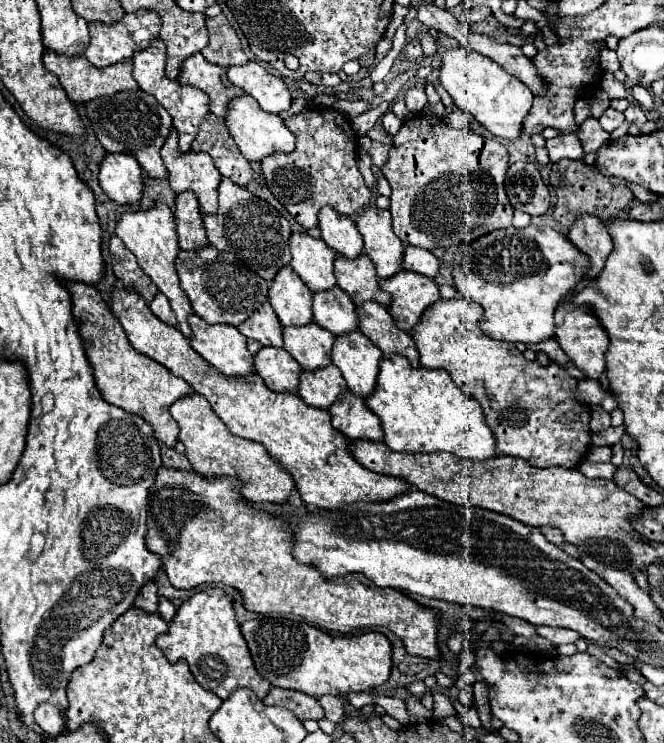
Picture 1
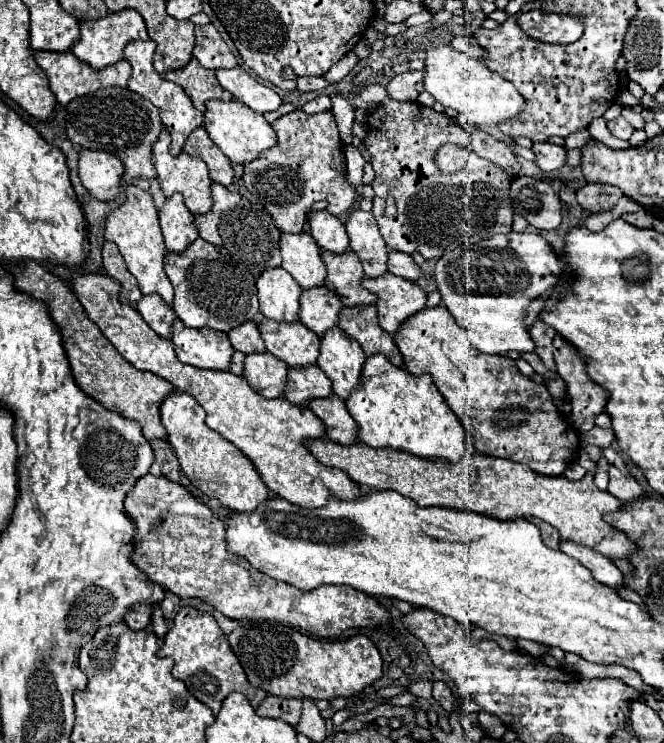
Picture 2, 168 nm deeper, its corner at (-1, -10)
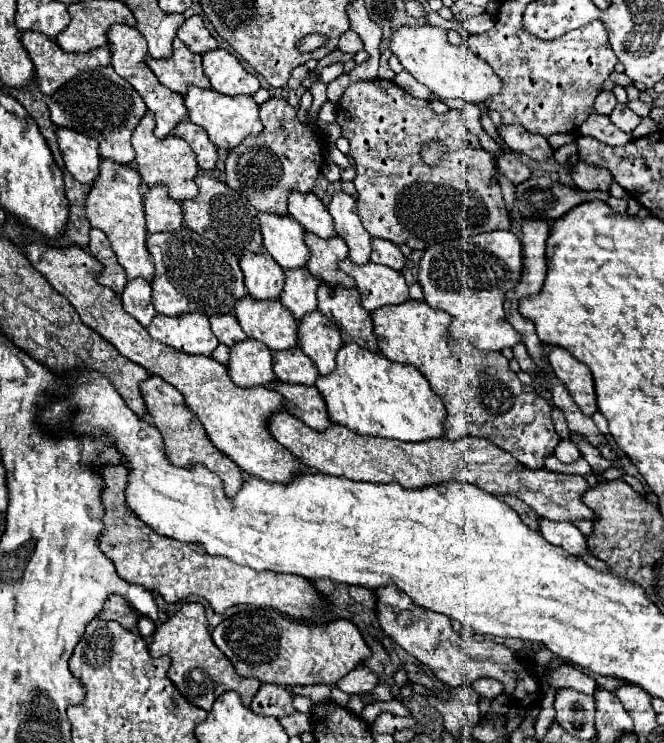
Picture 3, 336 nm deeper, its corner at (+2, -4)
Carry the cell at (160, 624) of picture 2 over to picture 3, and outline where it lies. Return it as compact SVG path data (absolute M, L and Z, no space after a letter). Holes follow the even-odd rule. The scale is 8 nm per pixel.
M140 616L140 620L138 620L138 632L140 632L140 636L144 636L144 640L150 640L152 634L154 634L154 630L156 630L156 624L150 618Z

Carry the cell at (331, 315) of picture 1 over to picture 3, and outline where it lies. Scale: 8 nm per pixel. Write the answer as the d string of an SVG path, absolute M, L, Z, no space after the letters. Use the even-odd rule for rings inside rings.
M306 268L298 270L286 270L286 284L280 296L280 302L294 314L296 320L302 320L302 316L318 310L318 298L316 290L322 284L318 278L314 278Z

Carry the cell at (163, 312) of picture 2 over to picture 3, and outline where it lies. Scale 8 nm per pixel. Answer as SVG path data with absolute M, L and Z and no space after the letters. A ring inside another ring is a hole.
M130 280L126 290L120 294L120 300L128 314L132 314L142 326L150 324L156 316L156 308L152 302L152 286L146 280Z

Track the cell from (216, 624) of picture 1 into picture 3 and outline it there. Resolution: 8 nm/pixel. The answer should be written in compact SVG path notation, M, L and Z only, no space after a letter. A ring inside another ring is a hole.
M194 602L184 604L172 618L168 618L160 628L156 628L148 644L148 650L150 650L150 656L154 658L158 656L172 658L168 678L176 684L176 688L182 692L182 696L188 702L204 710L210 710L214 700L228 690L238 692L242 696L242 704L248 706L260 688L260 680L238 676L232 662L226 658L226 654L214 644L214 640L210 640L208 620L202 604L194 604Z

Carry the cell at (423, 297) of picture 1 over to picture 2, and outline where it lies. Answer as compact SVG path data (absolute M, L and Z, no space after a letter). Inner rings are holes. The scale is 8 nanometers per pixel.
M383 274L381 278L363 278L361 284L377 294L377 320L389 334L393 334L405 318L423 310L427 302L427 294L415 282L401 276Z

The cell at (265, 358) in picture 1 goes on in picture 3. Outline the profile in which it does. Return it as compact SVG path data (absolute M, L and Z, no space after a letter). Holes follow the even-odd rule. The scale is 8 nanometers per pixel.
M244 340L230 348L228 374L236 386L266 386L274 380L272 352L258 340Z

